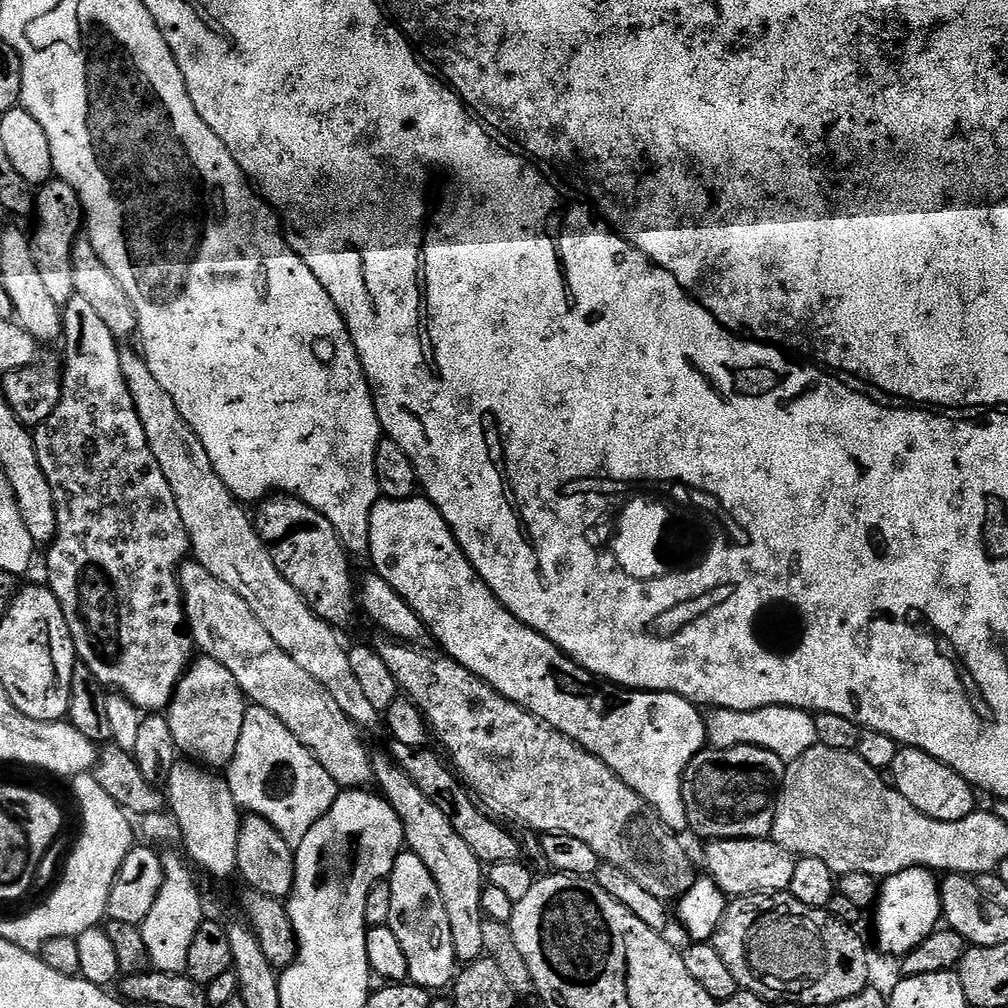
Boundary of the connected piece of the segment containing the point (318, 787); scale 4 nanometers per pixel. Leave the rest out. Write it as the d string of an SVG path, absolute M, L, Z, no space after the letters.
M255 706L244 713L242 738L238 738L238 750L232 763L227 765L226 779L241 809L266 818L293 850L310 834L314 822L328 813L338 795L334 778L326 774L314 754L310 754L270 710Z

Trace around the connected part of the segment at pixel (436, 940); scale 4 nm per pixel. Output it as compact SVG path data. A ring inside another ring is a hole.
M401 851L400 857L394 862L392 875L388 880L390 886L390 916L387 928L392 931L394 938L398 938L398 946L402 946L402 954L406 954L408 980L419 988L437 990L443 984L451 985L458 972L458 961L454 954L454 942L450 938L450 921L446 918L446 906L442 906L442 894L438 894L438 886L422 866L422 858L413 852Z

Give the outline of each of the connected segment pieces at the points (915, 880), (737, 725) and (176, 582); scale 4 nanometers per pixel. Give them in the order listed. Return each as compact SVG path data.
M907 868L893 876L883 877L874 913L876 912L876 940L886 955L902 958L926 942L926 938L930 938L930 934L941 927L940 886L937 873L930 868Z
M713 708L707 713L708 744L714 748L758 746L778 754L785 762L802 758L806 750L817 747L816 721L811 711L802 708L755 708L749 712Z
M72 296L70 302L63 304L62 315L64 381L60 404L34 430L38 462L46 482L50 482L50 490L54 490L54 510L58 510L58 530L46 548L46 584L62 606L79 663L90 666L94 678L105 689L115 690L145 713L156 714L167 709L176 683L194 659L180 592L180 566L190 556L186 526L182 526L174 490L170 490L158 458L154 458L154 450L146 442L146 430L142 430L138 410L134 410L130 386L122 378L122 348L116 336L110 334L87 298Z

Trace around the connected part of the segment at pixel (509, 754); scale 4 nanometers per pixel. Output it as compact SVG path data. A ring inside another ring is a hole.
M380 638L380 641L375 641L374 647L382 662L386 662L390 674L394 674L397 689L416 703L435 739L437 736L452 755L451 763L463 783L481 801L484 799L497 817L513 816L539 834L570 834L570 838L586 842L586 846L590 846L603 863L626 870L630 878L637 880L659 900L676 902L690 890L698 878L698 872L692 869L692 860L680 841L681 837L672 832L670 826L666 826L666 822L662 822L662 818L658 818L655 810L648 805L646 798L630 790L630 786L626 786L626 782L622 782L622 778L618 778L618 774L614 774L602 758L590 754L566 734L549 728L534 713L519 708L514 701L507 700L485 680L447 655L435 656L432 652L423 652L423 647L391 638Z

